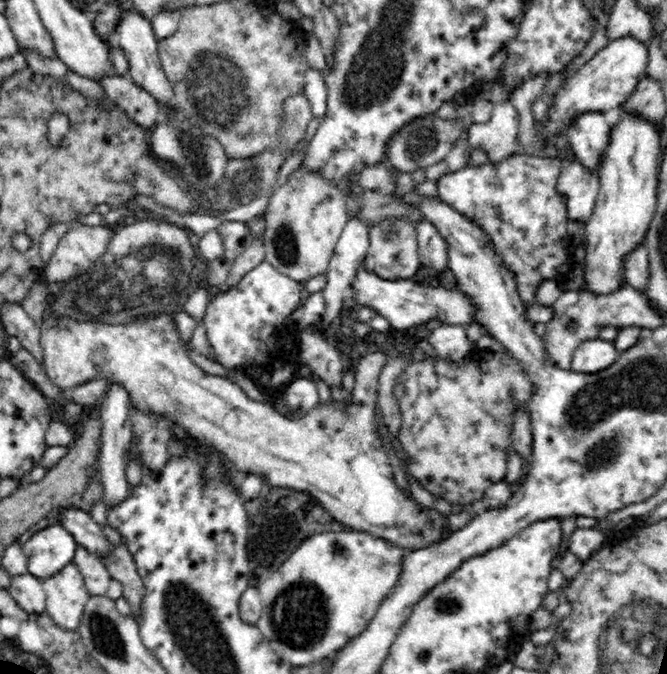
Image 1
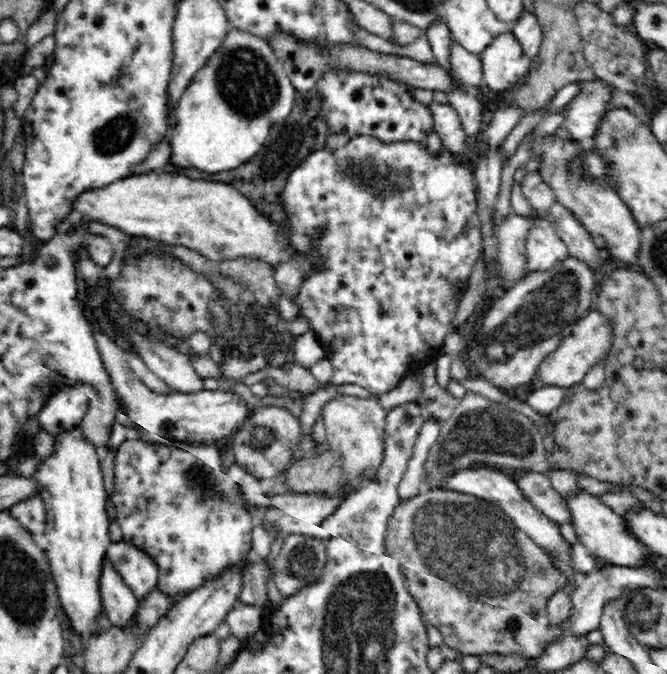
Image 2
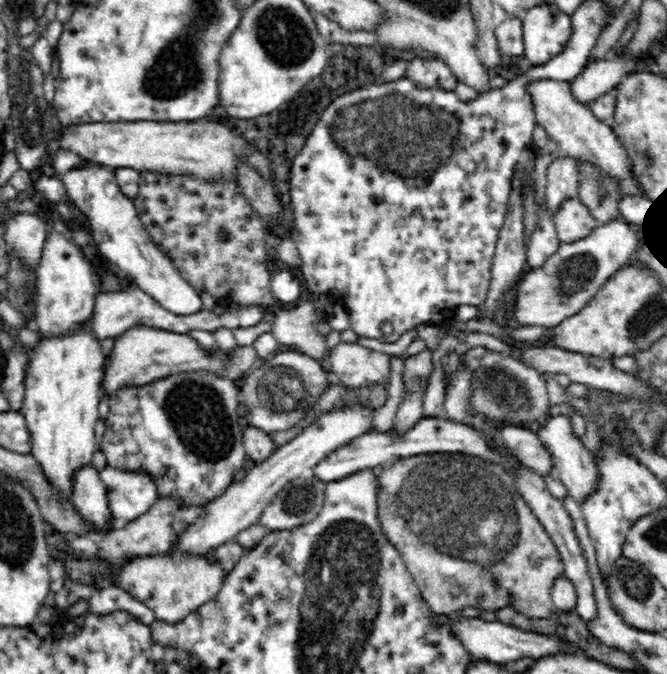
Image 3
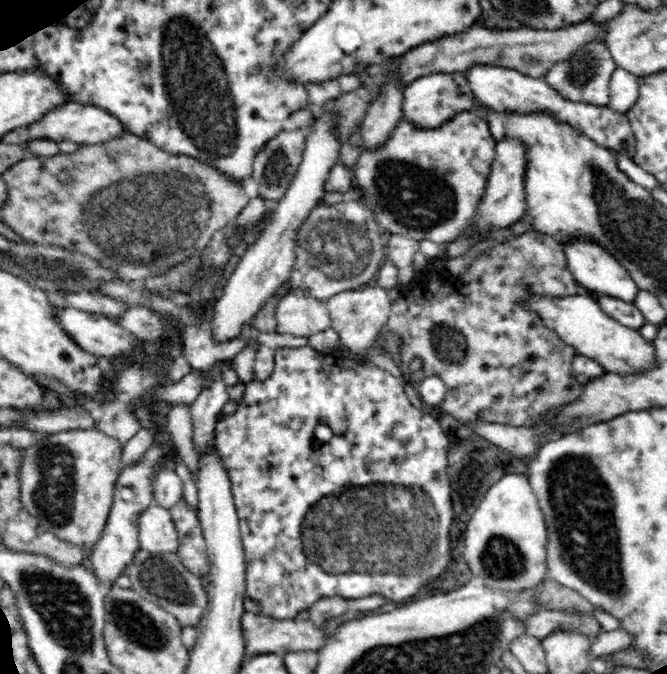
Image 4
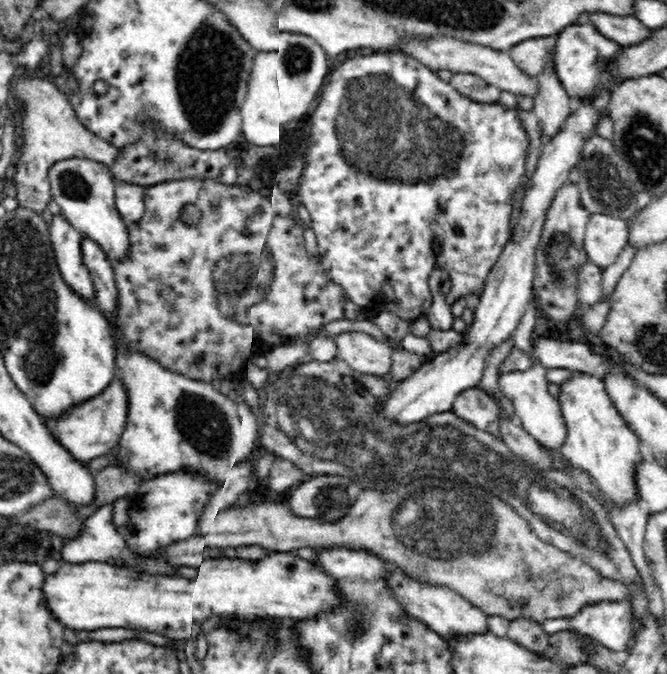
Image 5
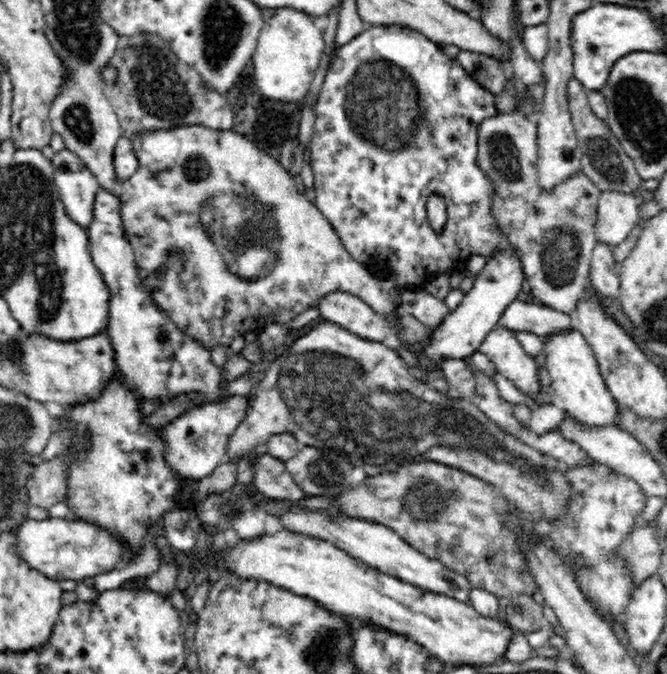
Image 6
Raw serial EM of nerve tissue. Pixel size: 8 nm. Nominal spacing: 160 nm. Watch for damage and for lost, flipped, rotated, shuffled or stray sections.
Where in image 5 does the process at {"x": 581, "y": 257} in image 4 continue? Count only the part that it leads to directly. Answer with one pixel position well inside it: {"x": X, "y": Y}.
{"x": 67, "y": 243}

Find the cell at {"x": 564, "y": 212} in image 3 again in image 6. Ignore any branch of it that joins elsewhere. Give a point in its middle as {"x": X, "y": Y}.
{"x": 617, "y": 213}

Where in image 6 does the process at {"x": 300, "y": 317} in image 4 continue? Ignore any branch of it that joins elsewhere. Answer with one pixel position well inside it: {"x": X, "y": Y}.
{"x": 343, "y": 309}

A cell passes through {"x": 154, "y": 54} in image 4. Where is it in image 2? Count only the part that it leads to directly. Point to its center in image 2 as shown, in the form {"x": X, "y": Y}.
{"x": 356, "y": 634}

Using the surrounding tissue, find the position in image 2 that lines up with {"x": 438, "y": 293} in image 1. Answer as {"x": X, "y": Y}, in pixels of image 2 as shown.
{"x": 214, "y": 430}

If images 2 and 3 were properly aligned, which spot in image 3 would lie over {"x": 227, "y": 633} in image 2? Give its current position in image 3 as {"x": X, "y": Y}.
{"x": 213, "y": 574}

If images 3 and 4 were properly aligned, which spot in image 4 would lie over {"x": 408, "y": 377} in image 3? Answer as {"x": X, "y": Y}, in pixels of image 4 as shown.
{"x": 239, "y": 317}

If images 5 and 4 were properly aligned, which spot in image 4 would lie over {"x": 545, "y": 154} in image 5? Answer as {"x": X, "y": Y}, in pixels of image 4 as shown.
{"x": 239, "y": 583}

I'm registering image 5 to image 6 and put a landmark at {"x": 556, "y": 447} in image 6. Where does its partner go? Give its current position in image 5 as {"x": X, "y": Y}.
{"x": 559, "y": 465}

